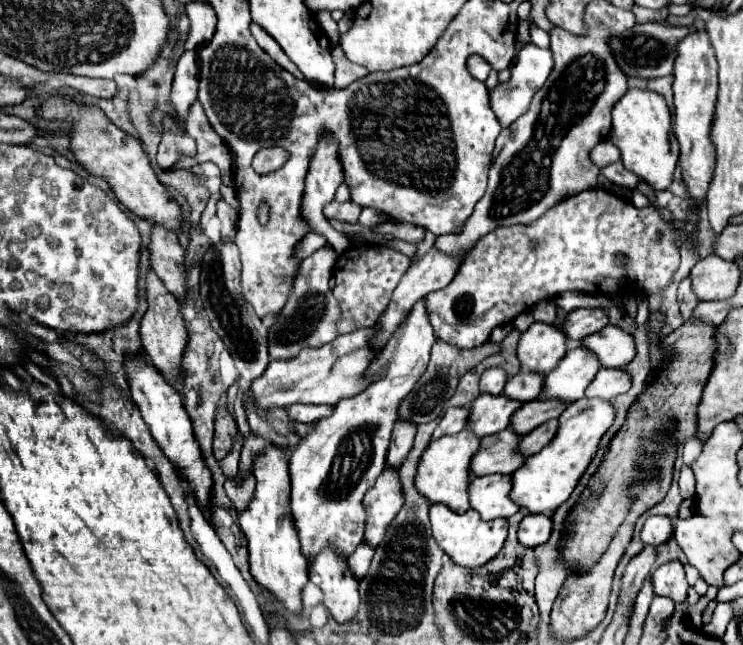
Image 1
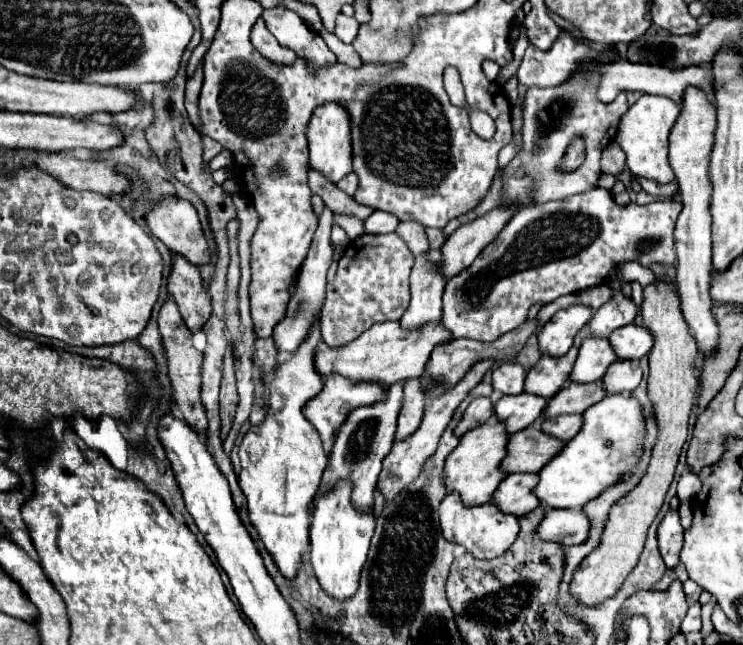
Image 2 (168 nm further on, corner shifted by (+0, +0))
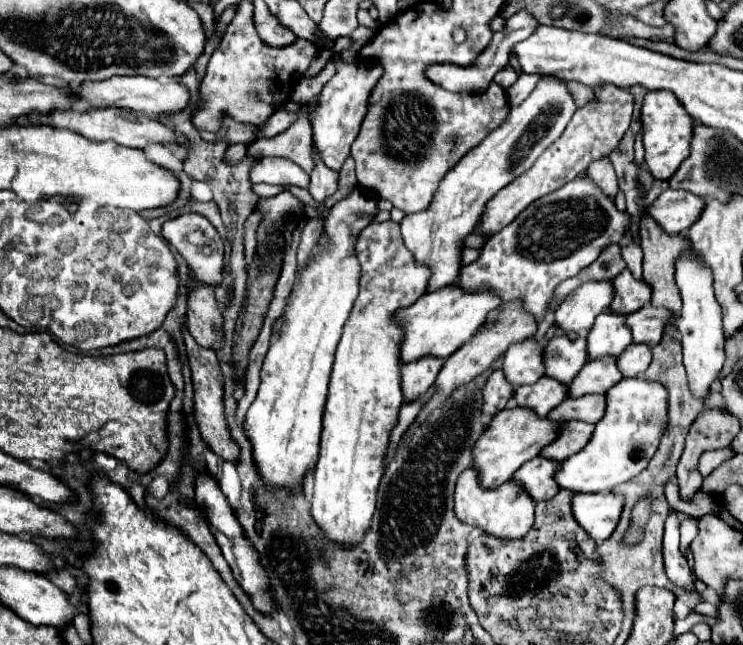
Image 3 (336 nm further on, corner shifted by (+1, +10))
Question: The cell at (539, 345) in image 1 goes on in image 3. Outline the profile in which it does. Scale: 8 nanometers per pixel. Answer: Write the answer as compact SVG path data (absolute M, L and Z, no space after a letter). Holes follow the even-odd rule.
M587 283L581 285L579 289L575 289L575 293L571 293L571 297L567 297L567 301L563 301L557 311L555 311L555 325L563 331L563 333L579 333L581 329L589 329L597 317L597 313L609 309L613 297L613 285L611 283Z

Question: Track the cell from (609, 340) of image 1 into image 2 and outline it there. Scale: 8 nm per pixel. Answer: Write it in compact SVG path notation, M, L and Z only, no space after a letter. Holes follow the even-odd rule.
M630 323L616 329L610 337L610 343L618 359L642 359L646 353L650 353L654 337L646 327Z

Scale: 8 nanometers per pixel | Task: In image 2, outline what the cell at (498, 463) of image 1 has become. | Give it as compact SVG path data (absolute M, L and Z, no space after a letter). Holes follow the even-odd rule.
M530 425L510 437L508 457L504 459L506 473L538 473L564 447L566 441L552 439L538 425Z

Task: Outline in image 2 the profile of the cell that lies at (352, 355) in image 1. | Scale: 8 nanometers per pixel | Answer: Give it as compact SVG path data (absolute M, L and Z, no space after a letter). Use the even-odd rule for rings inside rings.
M398 321L376 323L368 331L364 331L360 339L352 341L346 347L318 351L316 369L322 377L328 377L330 373L340 373L354 381L376 379L384 385L392 385L398 381L406 381L410 377L420 377L424 373L424 367L428 365L432 349L440 343L448 343L448 339L454 339L454 337L442 323L430 323L422 329L412 329L412 331L404 331Z

